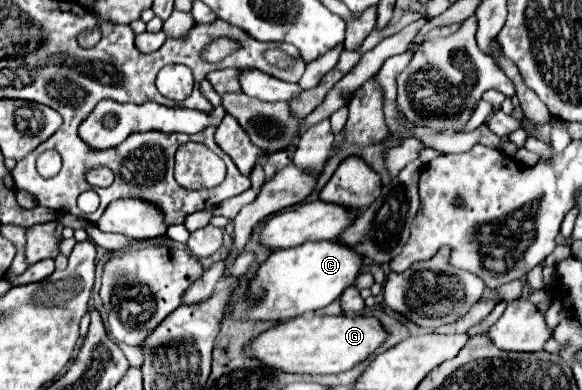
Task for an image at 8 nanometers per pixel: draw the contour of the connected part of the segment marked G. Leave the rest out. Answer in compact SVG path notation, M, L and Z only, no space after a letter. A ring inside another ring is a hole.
M299 316L251 340L247 346L247 356L283 372L341 374L367 360L387 338L389 332L375 316Z

